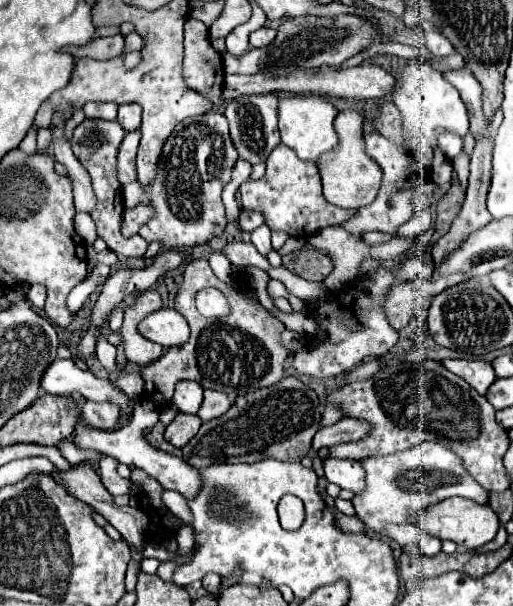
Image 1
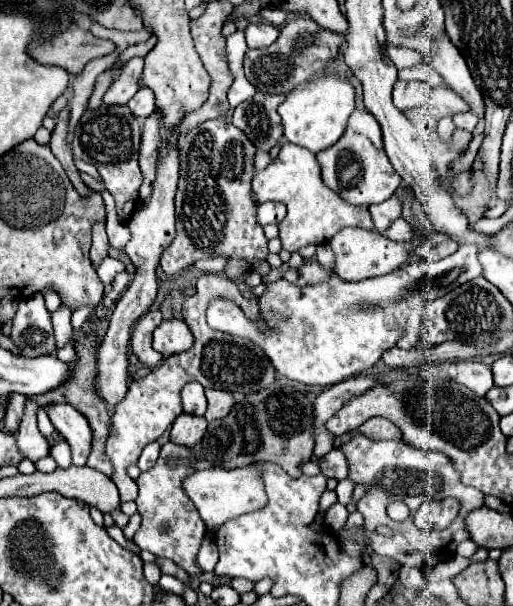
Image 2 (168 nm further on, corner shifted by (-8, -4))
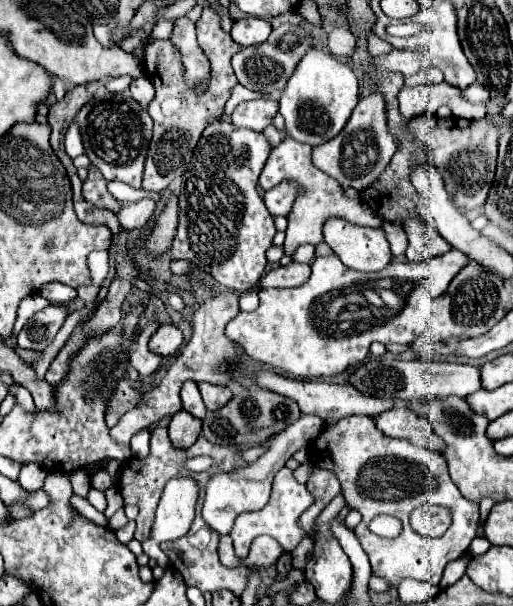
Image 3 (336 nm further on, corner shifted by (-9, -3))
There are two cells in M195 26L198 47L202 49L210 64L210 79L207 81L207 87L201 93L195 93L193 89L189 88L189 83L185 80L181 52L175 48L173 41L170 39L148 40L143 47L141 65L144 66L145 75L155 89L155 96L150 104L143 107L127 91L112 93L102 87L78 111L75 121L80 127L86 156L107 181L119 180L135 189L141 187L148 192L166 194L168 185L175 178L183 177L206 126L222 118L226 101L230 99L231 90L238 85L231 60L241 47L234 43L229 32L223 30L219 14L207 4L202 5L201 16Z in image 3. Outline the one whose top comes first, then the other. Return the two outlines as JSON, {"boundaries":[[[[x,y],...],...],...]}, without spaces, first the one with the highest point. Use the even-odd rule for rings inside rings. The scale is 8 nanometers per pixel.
{"boundaries":[[[[204,4],[195,26],[198,47],[202,49],[210,64],[210,79],[201,93],[195,93],[189,88],[189,83],[185,80],[181,52],[175,48],[173,41],[148,40],[143,47],[141,65],[144,66],[145,75],[155,89],[154,99],[147,104],[148,114],[153,121],[153,135],[145,161],[141,187],[148,192],[166,194],[168,185],[175,178],[183,177],[194,155],[194,149],[202,137],[202,132],[206,126],[222,118],[231,90],[238,85],[231,60],[241,47],[234,43],[229,32],[223,30],[219,14],[209,5]]],[[[102,87],[78,111],[75,121],[80,127],[86,156],[107,181],[119,180],[135,189],[142,187],[145,161],[153,135],[153,121],[147,107],[136,102],[127,91],[112,93]]]]}

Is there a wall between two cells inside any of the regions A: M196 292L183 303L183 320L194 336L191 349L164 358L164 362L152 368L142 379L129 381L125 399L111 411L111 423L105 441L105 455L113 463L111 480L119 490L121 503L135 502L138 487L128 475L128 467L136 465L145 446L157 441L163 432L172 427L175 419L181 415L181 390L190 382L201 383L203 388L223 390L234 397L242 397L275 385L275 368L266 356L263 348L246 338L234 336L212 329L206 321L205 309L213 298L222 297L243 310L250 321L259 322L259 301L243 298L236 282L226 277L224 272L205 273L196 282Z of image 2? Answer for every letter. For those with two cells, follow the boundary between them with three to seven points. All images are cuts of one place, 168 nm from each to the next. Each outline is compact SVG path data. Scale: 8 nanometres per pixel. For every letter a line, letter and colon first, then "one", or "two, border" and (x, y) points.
A: one

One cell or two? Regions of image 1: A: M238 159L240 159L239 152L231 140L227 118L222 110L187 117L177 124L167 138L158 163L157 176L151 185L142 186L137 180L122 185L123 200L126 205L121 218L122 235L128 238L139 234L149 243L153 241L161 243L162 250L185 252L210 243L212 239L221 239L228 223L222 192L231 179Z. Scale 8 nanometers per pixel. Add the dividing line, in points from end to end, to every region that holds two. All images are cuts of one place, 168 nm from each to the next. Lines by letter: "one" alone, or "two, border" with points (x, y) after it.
A: two, border (126, 208), (144, 202), (149, 203), (153, 207), (153, 215), (138, 231), (139, 233)

